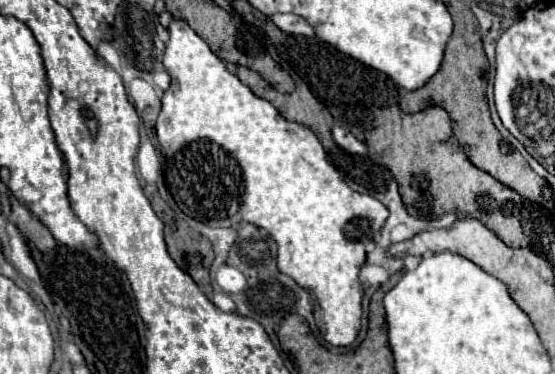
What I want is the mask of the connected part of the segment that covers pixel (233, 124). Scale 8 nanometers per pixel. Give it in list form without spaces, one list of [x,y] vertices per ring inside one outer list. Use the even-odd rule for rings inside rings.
[[[171,21],[169,33],[163,65],[171,75],[171,87],[163,95],[163,107],[155,127],[167,157],[165,183],[169,193],[185,215],[209,227],[233,227],[239,221],[247,221],[267,229],[279,247],[279,271],[293,277],[313,295],[315,321],[325,341],[341,347],[351,345],[361,329],[363,315],[359,269],[367,261],[365,245],[373,241],[387,221],[387,207],[371,195],[349,189],[329,163],[317,135],[307,125],[281,117],[267,99],[257,97],[229,73],[225,63],[185,21]]]

